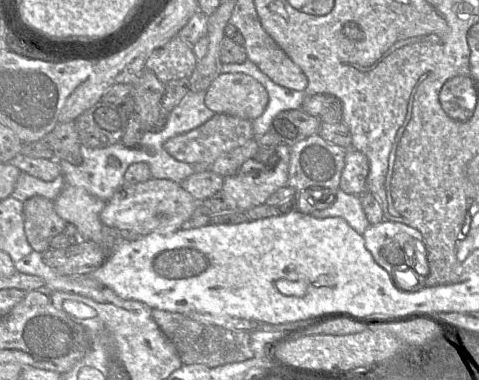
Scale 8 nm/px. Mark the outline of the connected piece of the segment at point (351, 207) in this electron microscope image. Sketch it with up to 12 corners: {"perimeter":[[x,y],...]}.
{"perimeter":[[339,188],[316,218],[341,217],[361,235],[370,226],[360,197]]}

